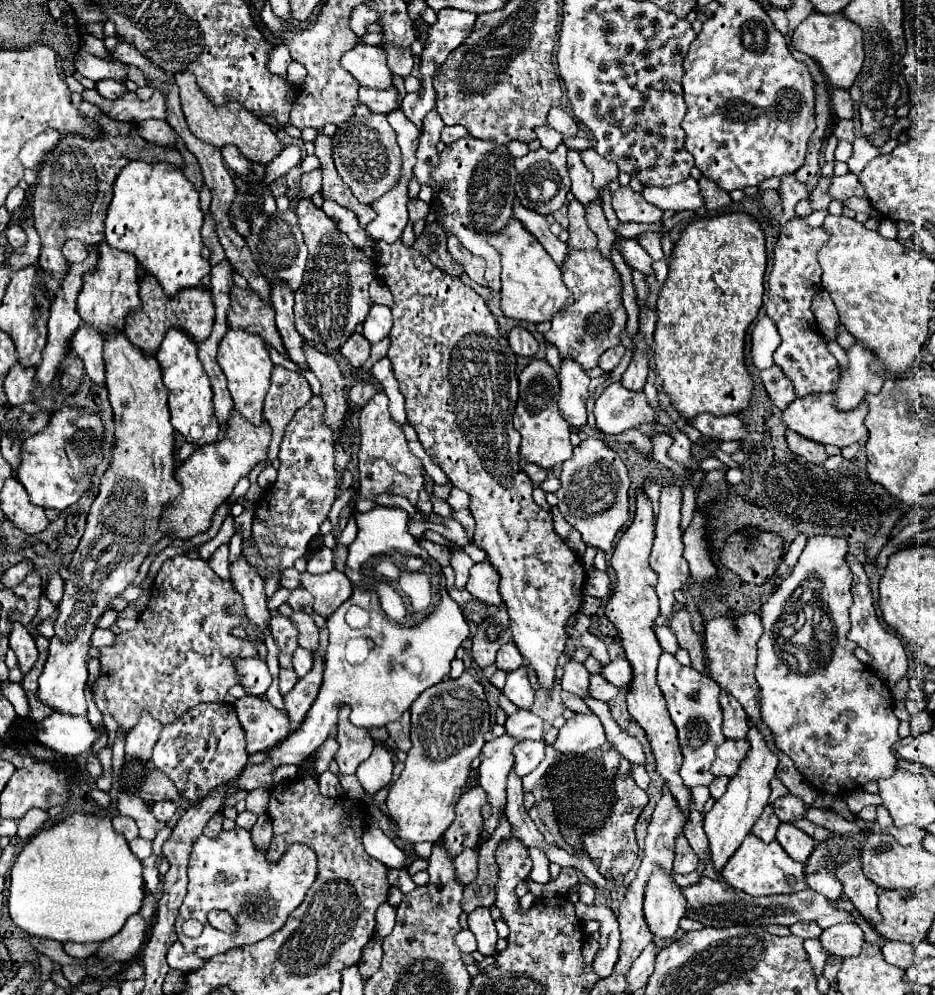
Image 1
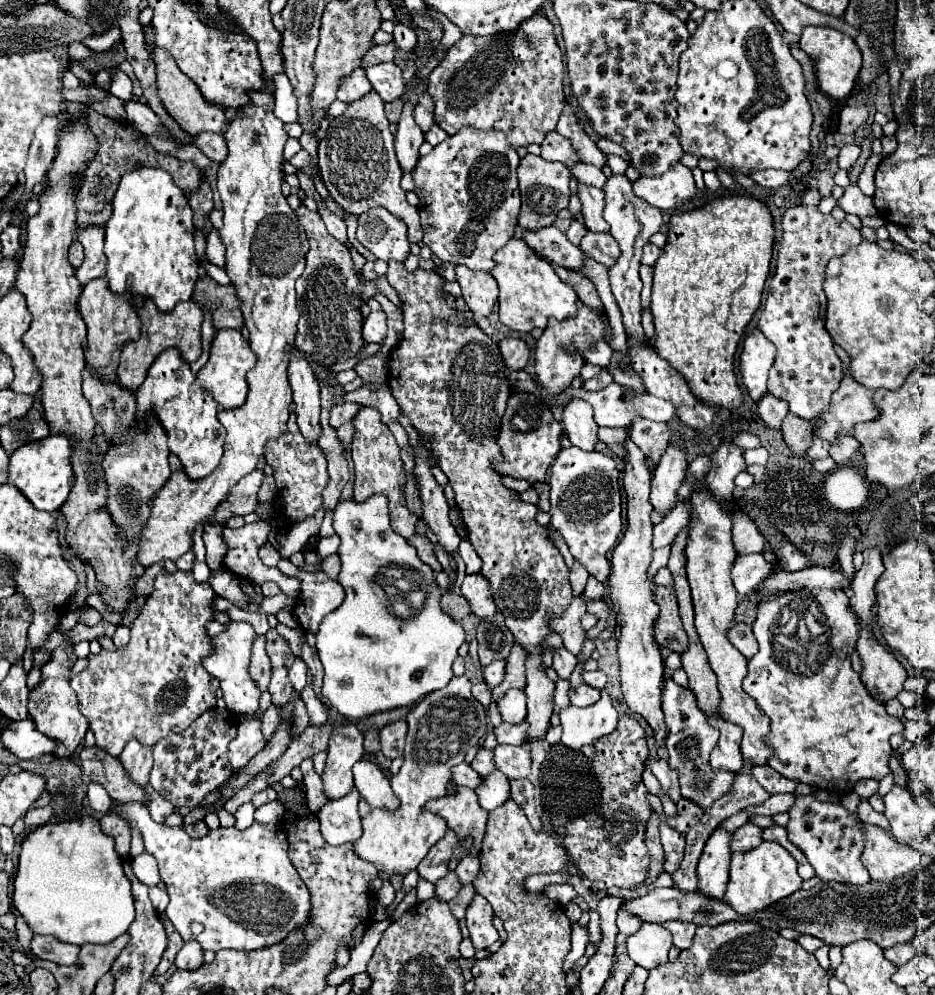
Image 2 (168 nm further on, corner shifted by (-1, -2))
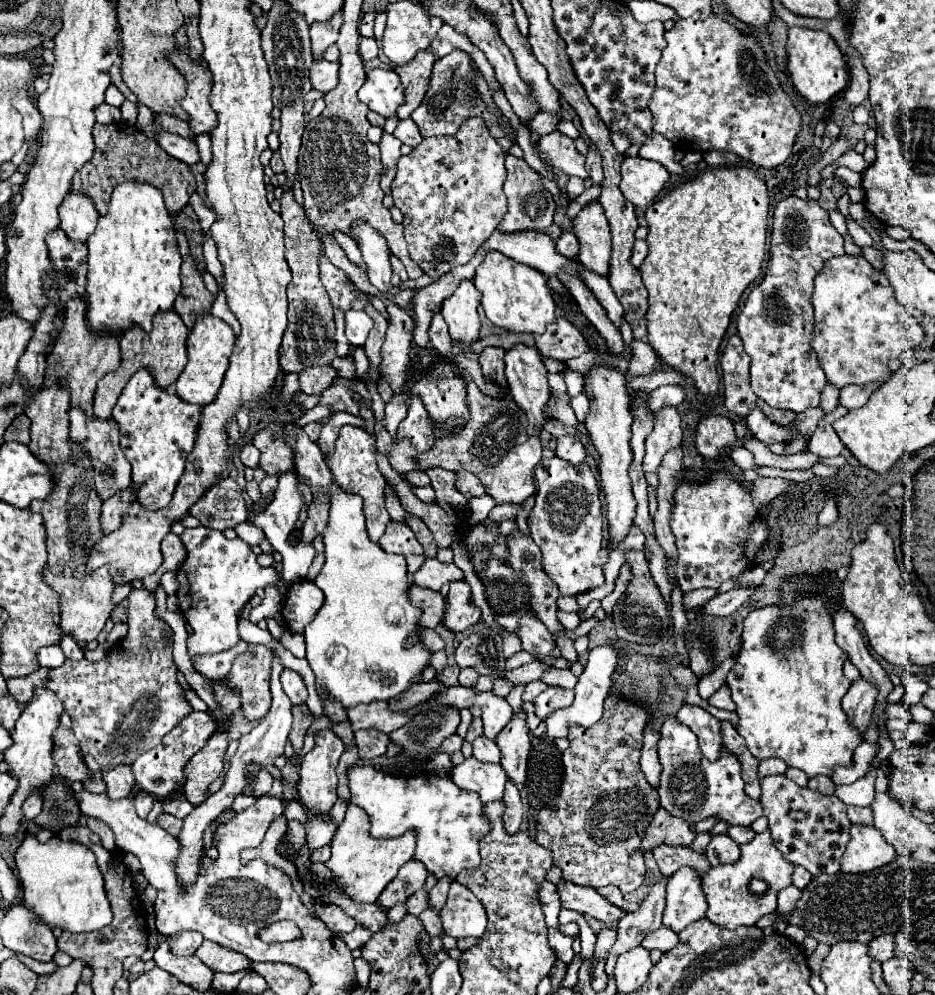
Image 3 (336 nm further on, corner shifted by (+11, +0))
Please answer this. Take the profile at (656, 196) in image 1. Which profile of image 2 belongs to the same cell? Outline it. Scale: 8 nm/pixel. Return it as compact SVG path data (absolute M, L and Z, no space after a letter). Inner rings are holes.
M676 162L666 174L640 176L634 182L634 192L658 210L674 210L696 194L696 184L690 168Z

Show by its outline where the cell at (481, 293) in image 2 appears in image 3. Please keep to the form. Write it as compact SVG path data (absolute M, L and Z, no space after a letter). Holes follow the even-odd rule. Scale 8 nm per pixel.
M462 280L454 292L442 304L442 316L448 324L450 336L470 344L478 338L480 318L476 308L480 306L480 292L472 280Z

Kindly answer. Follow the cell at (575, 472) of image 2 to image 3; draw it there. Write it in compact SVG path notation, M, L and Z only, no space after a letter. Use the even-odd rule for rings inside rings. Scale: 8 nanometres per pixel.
M558 456L544 458L536 466L536 504L530 510L528 526L532 530L532 540L542 548L544 570L558 584L560 594L584 594L596 586L604 584L604 558L602 558L602 508L600 508L600 488L592 468L582 462L576 466L564 464Z

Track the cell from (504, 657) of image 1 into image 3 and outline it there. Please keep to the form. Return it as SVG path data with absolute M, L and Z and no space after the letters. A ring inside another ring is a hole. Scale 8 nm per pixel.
M462 668L460 676L458 676L458 682L460 682L462 686L474 686L478 678L480 678L480 674L478 674L474 668Z

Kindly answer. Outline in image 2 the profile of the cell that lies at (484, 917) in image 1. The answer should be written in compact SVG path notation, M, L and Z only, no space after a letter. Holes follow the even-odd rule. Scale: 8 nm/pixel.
M476 894L466 910L466 928L470 932L470 940L476 950L488 948L498 940L498 932L492 924L492 918L494 918L492 906L488 904L486 898Z

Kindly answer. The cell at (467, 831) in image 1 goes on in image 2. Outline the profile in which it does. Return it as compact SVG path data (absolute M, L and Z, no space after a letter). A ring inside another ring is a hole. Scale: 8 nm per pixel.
M446 832L446 836L442 840L438 840L430 852L426 854L426 858L416 866L416 872L420 878L428 880L428 882L436 882L438 878L442 878L444 874L448 874L446 864L452 858L452 846L456 844L456 834Z

